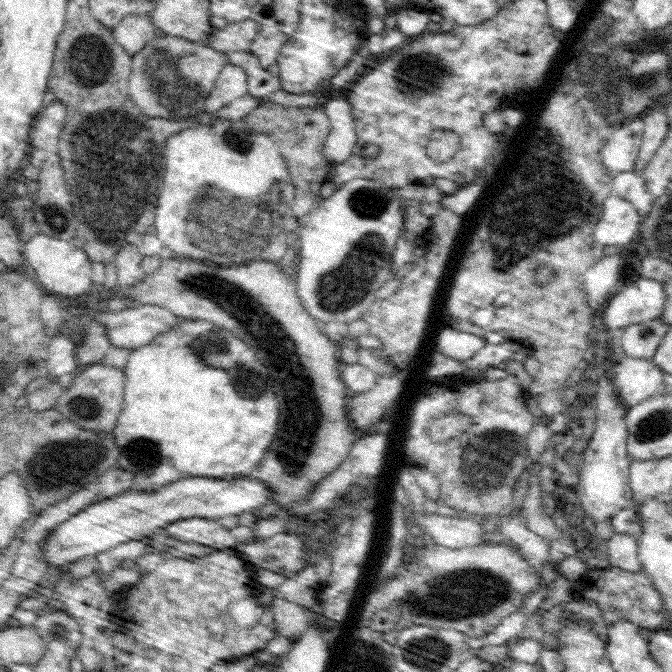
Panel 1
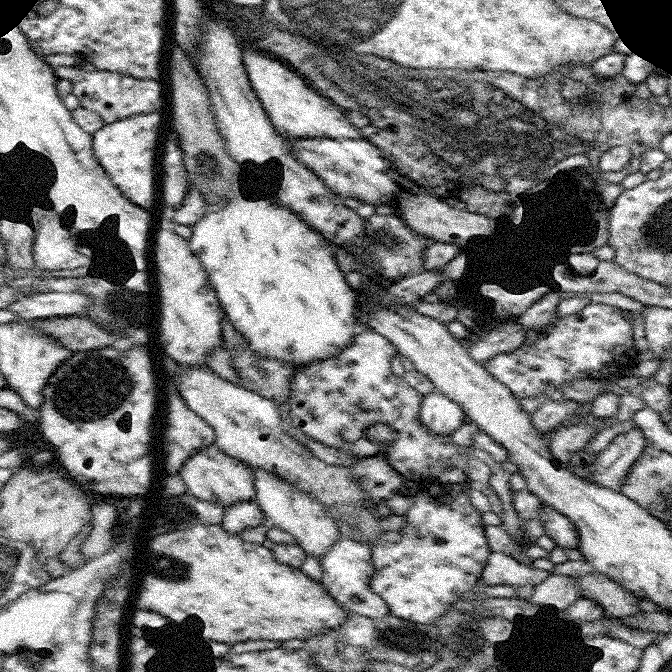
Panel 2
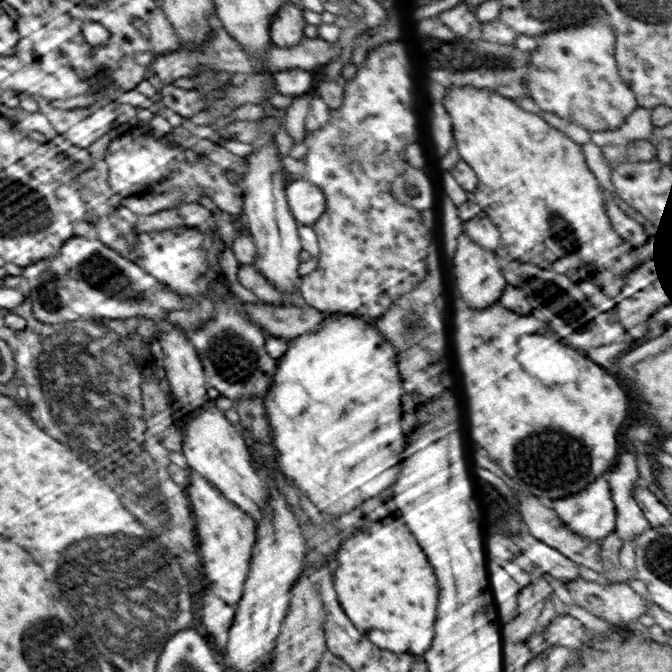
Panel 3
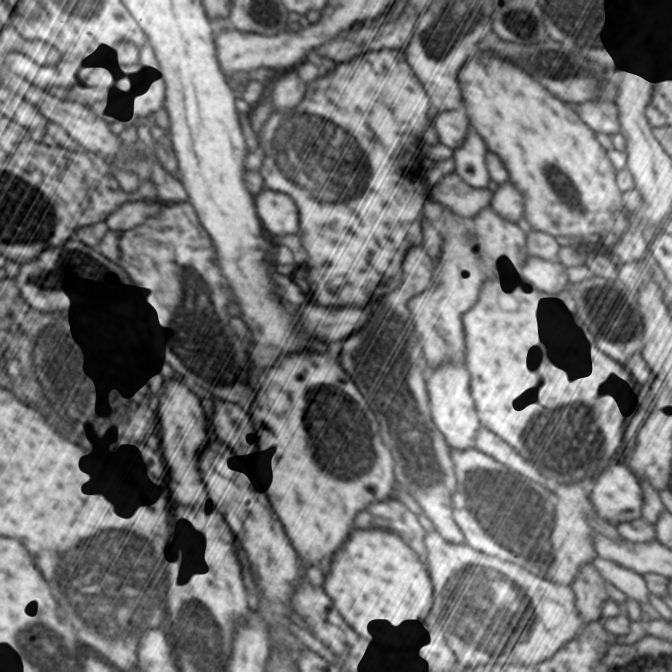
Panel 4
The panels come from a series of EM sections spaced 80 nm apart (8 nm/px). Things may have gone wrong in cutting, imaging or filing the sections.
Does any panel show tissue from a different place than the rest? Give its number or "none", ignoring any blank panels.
1

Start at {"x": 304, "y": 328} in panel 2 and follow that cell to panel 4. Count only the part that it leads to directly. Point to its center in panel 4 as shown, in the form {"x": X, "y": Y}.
{"x": 320, "y": 456}

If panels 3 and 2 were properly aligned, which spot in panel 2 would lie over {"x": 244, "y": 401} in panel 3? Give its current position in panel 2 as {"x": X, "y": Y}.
{"x": 350, "y": 220}

